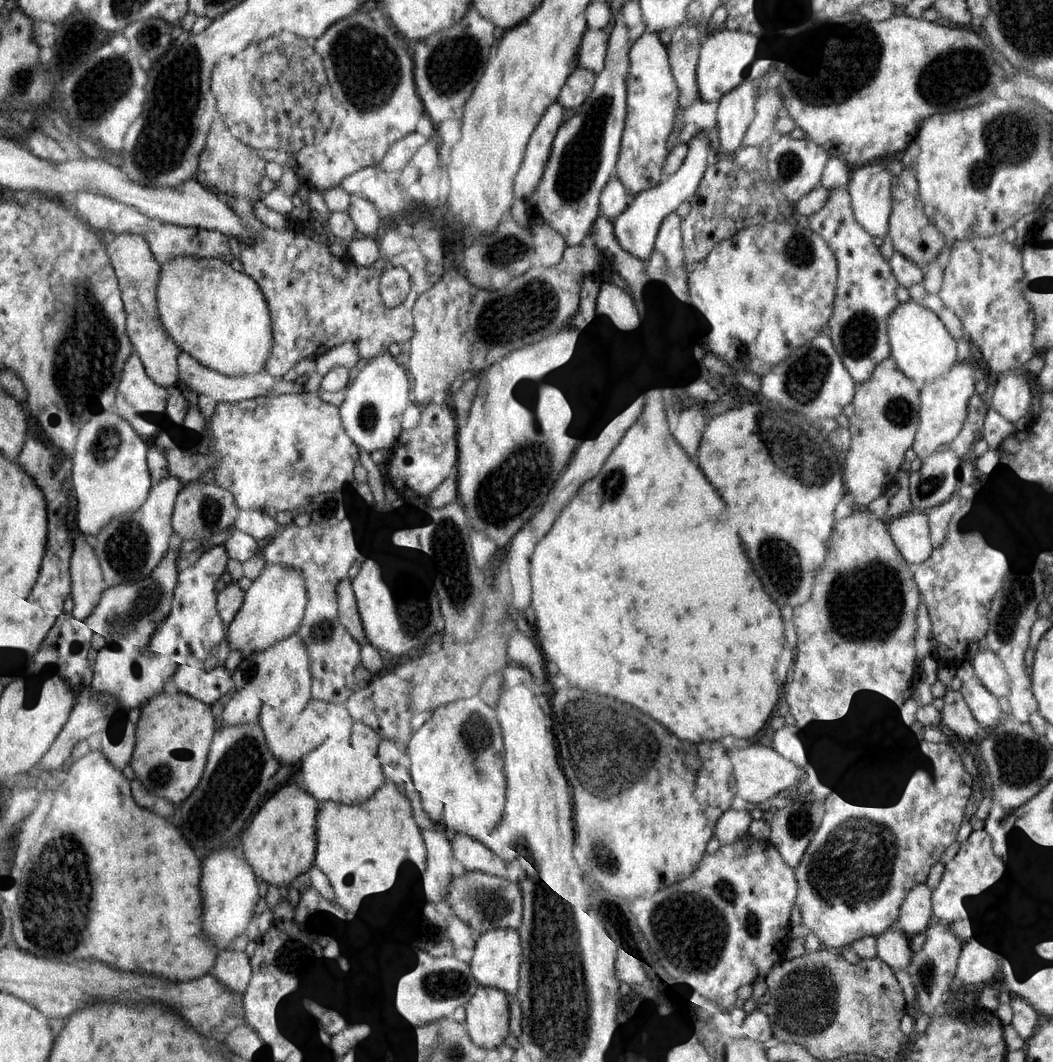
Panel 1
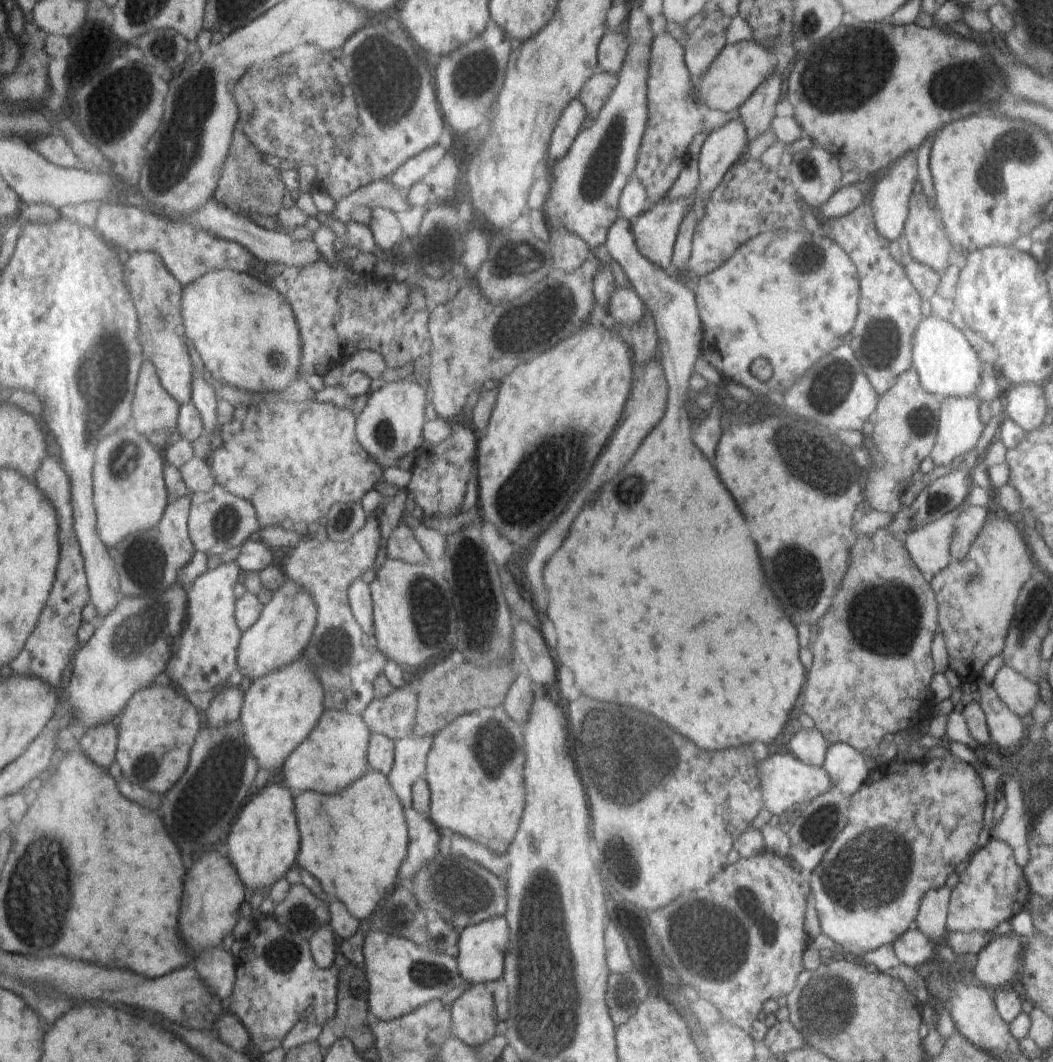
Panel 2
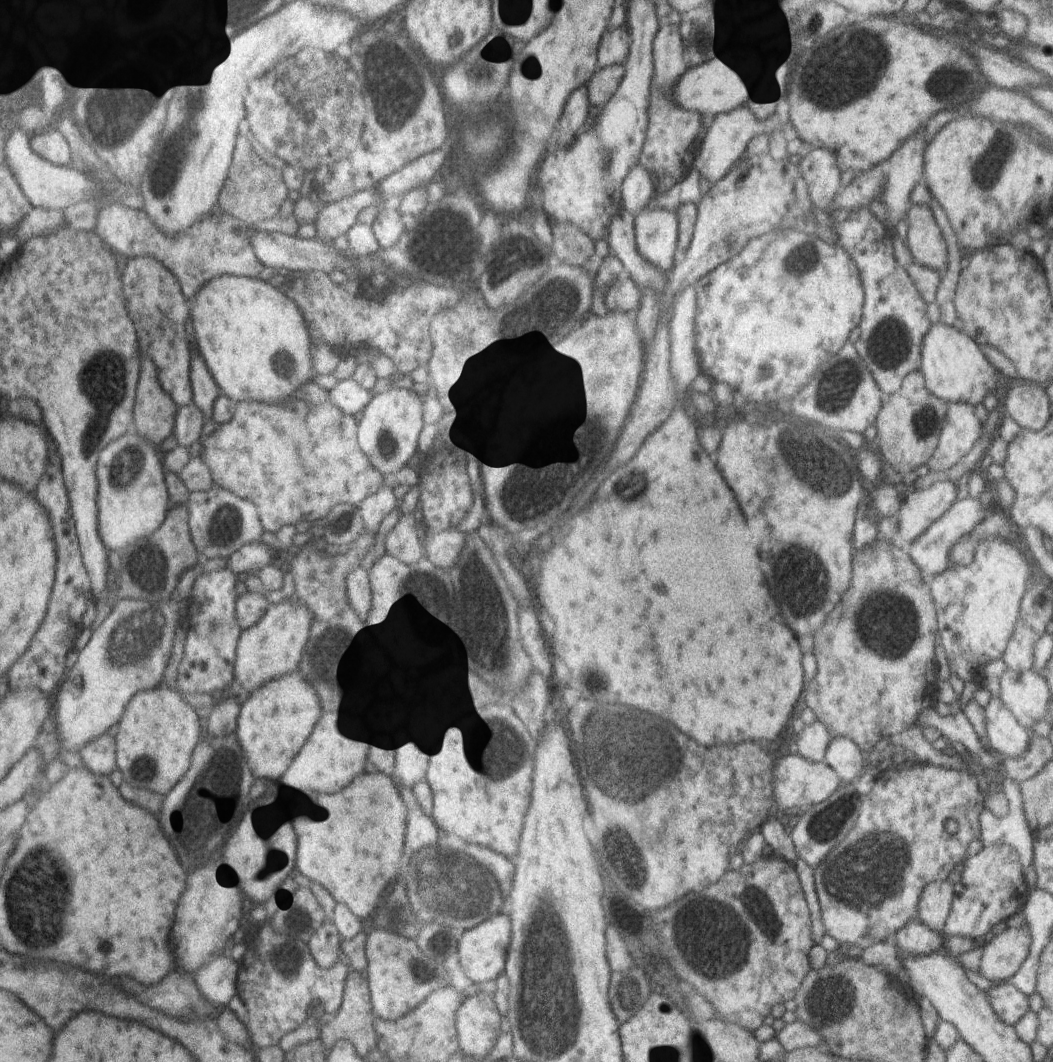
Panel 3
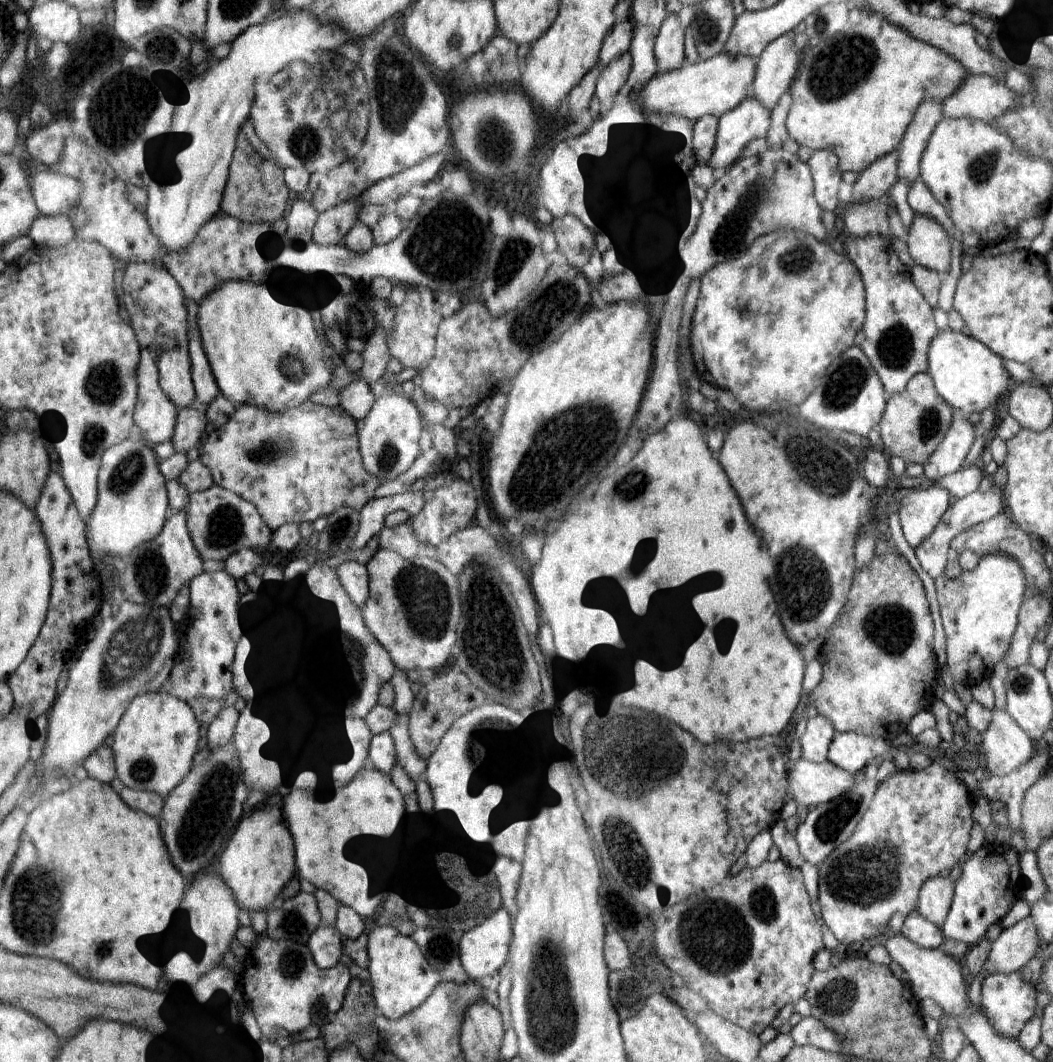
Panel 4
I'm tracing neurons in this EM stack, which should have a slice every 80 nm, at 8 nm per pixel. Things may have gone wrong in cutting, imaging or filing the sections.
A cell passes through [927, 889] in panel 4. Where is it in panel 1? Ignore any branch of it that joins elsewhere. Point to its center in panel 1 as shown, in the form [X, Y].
[916, 917]

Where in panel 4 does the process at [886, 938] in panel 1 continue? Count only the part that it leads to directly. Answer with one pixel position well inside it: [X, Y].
[916, 928]

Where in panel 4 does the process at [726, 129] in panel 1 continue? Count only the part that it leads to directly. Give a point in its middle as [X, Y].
[777, 65]

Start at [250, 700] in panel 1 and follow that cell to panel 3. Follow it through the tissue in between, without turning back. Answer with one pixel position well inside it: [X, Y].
[224, 718]

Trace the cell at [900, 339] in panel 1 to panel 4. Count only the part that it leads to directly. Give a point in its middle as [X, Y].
[972, 379]

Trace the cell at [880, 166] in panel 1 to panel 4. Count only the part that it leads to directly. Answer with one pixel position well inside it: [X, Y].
[918, 134]

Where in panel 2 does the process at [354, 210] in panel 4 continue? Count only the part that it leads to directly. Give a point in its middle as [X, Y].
[379, 194]

